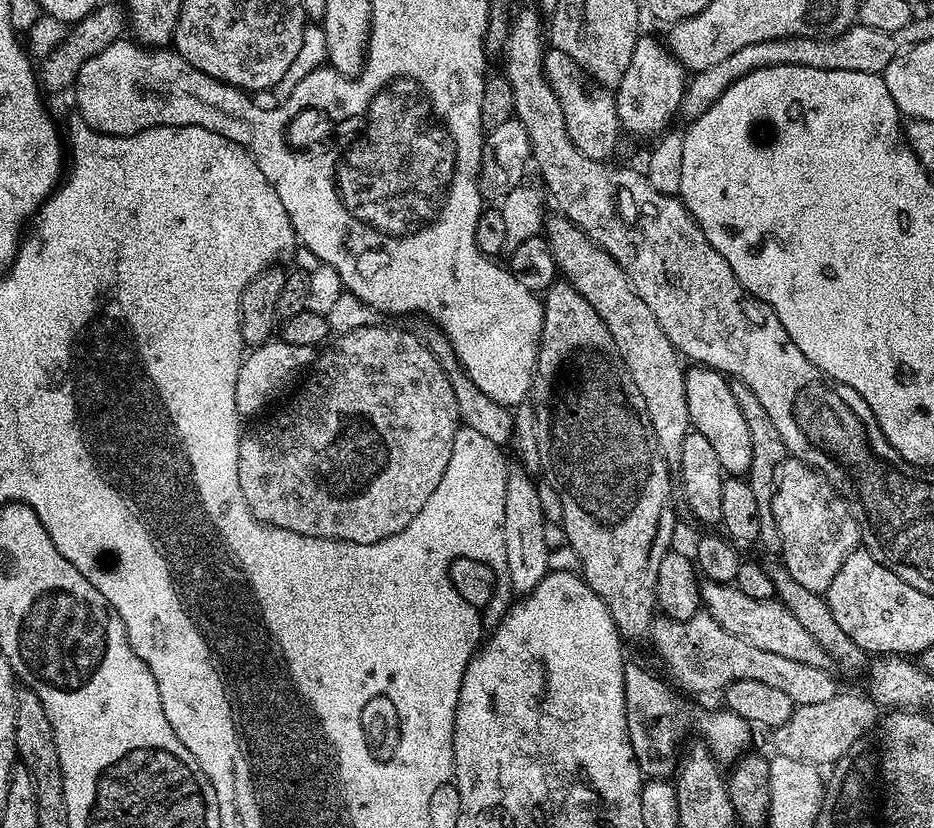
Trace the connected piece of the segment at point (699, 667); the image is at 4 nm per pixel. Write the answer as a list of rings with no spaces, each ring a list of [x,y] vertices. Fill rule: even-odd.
[[[703,610],[689,620],[653,619],[651,640],[665,670],[672,675],[671,683],[677,689],[685,688],[688,692],[720,692],[739,680],[748,684],[766,682],[766,686],[783,690],[796,706],[829,701],[838,693],[836,680],[828,668],[806,666],[806,662],[794,662],[791,658],[758,650],[758,646],[750,646],[750,642],[734,638],[730,630],[722,630],[722,626],[718,626],[718,622],[714,622],[714,618]]]

